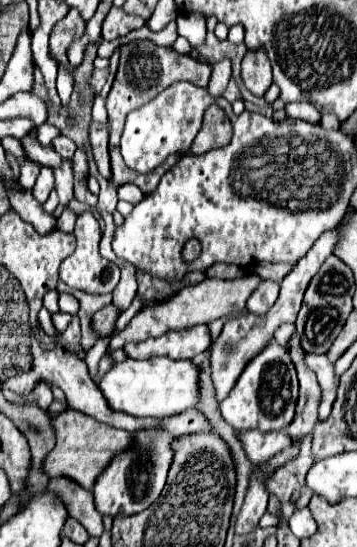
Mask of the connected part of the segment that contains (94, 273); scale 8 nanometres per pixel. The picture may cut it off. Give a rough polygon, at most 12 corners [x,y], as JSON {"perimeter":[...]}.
{"perimeter":[[91,212],[75,224],[77,250],[59,278],[75,290],[109,294],[119,266],[99,254],[101,230]]}

